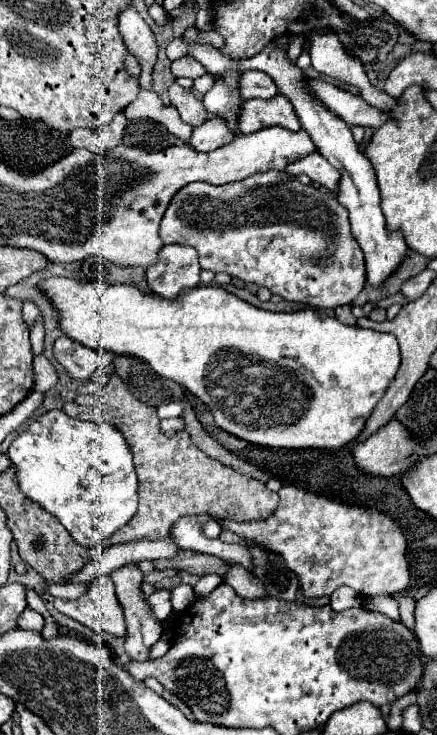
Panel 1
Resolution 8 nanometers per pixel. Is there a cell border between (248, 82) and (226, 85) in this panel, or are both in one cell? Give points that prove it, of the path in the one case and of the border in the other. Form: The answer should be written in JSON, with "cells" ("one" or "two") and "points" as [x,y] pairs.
{"cells":"two","points":[[241,71],[241,74],[239,75],[239,77],[237,77],[236,89],[237,93],[239,93],[240,95],[240,98],[243,98],[243,101]]}

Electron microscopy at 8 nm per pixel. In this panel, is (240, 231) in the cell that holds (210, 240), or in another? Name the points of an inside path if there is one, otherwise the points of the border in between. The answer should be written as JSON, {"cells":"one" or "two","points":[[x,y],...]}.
{"cells":"one","points":[[225,241]]}

